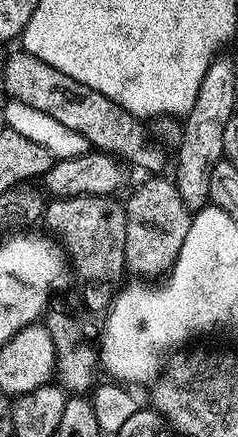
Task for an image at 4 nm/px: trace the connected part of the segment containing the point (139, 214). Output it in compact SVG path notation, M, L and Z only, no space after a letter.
M145 178L145 181L133 192L130 200L124 201L125 217L127 218L127 242L125 243L125 266L128 275L140 278L145 282L153 282L173 271L179 250L183 250L183 238L187 238L191 210L179 198L179 190L172 179Z

